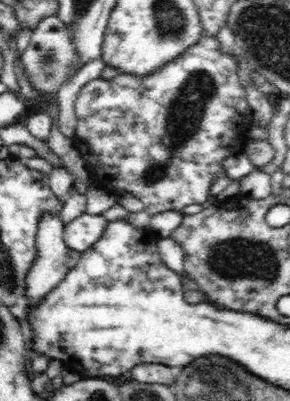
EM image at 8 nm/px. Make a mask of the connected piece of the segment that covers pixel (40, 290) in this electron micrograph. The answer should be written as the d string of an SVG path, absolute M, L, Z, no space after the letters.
M44 212L38 224L36 232L36 253L38 258L34 260L34 265L27 275L27 298L28 308L36 308L48 294L58 286L67 276L69 268L66 264L66 252L69 248L64 242L64 224L59 216L54 216L51 212Z

